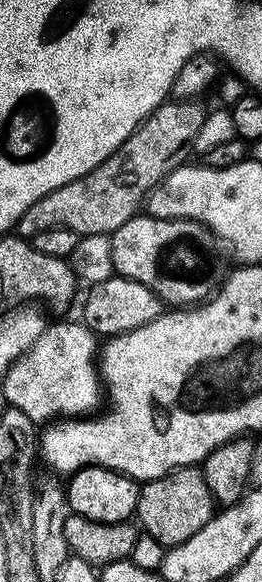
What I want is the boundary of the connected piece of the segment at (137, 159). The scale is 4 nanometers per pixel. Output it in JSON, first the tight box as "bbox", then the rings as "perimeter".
{"bbox":[17,98,207,237],"perimeter":[[[193,98],[162,103],[99,167],[68,185],[60,185],[60,189],[52,189],[30,206],[28,213],[20,217],[17,234],[32,237],[37,231],[67,227],[80,237],[92,233],[113,235],[124,221],[139,214],[156,184],[189,160],[186,158],[194,151],[194,138],[207,112]]]}

